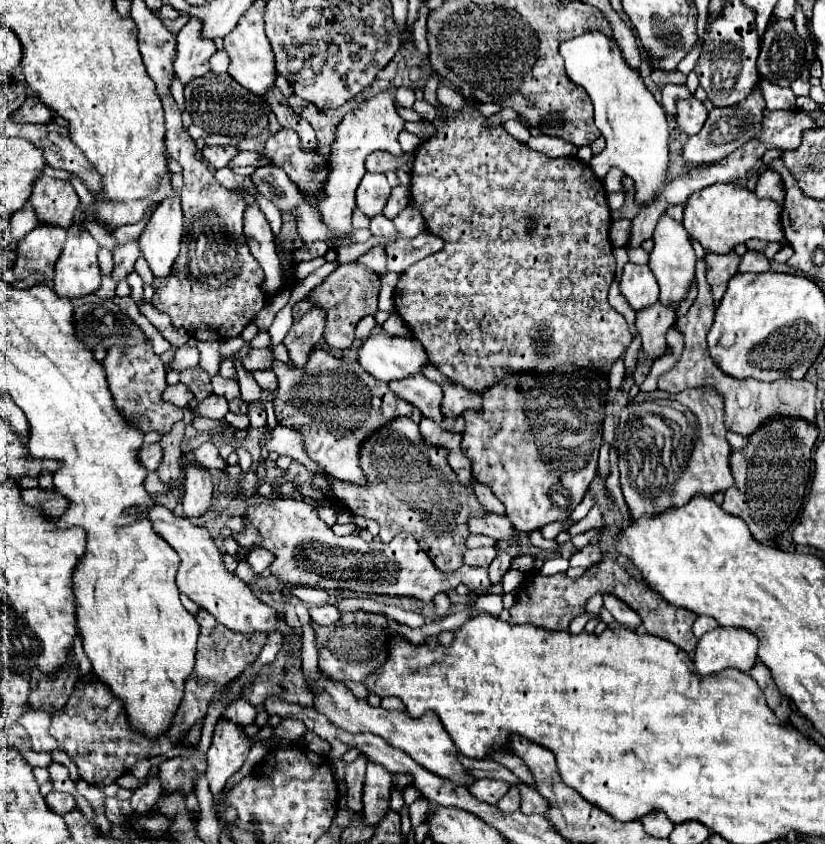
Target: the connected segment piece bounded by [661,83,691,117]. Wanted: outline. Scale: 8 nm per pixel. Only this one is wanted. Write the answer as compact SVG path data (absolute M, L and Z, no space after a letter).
M665 85L661 89L661 105L665 107L665 113L675 117L675 99L681 99L681 97L689 97L691 91L687 89L687 85Z

